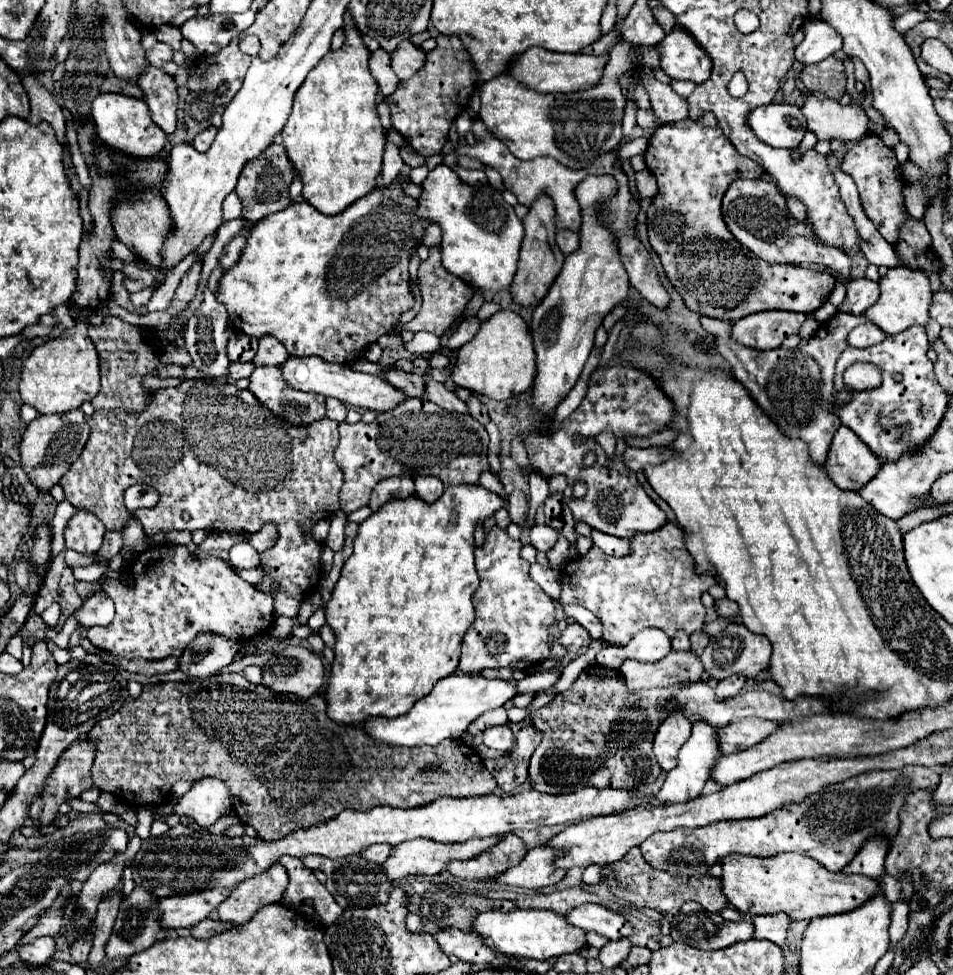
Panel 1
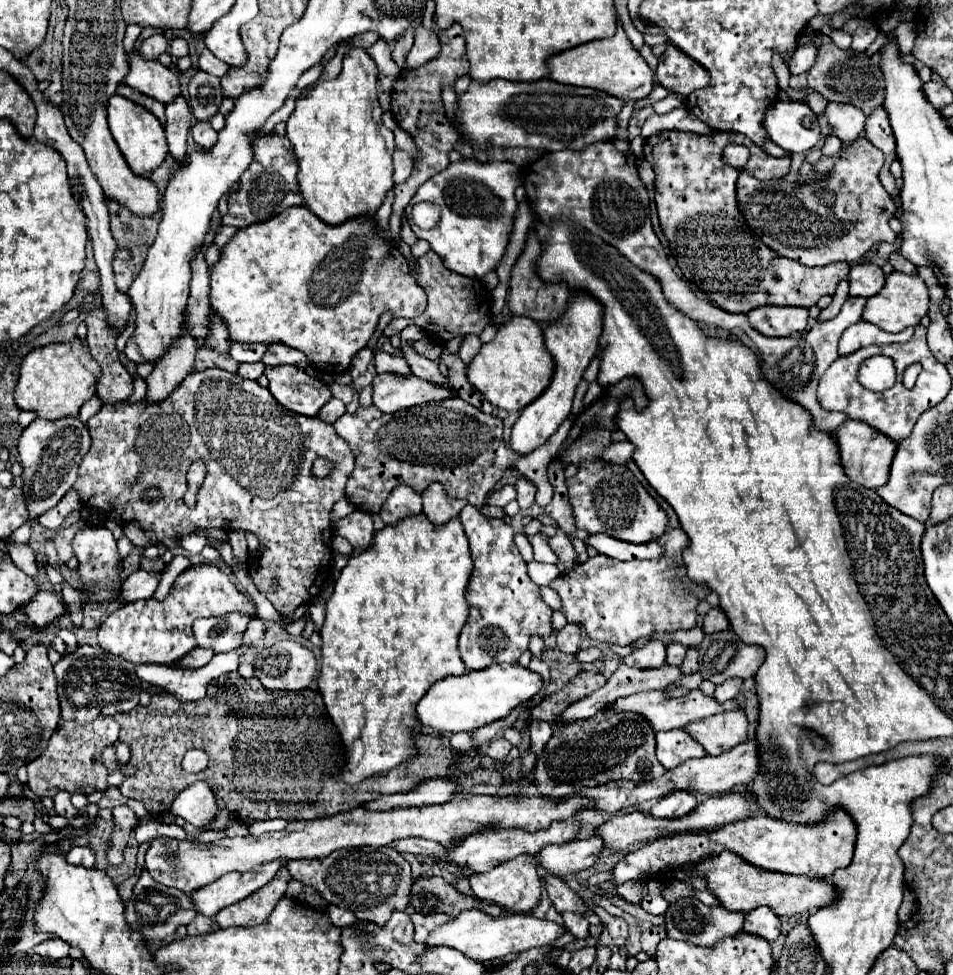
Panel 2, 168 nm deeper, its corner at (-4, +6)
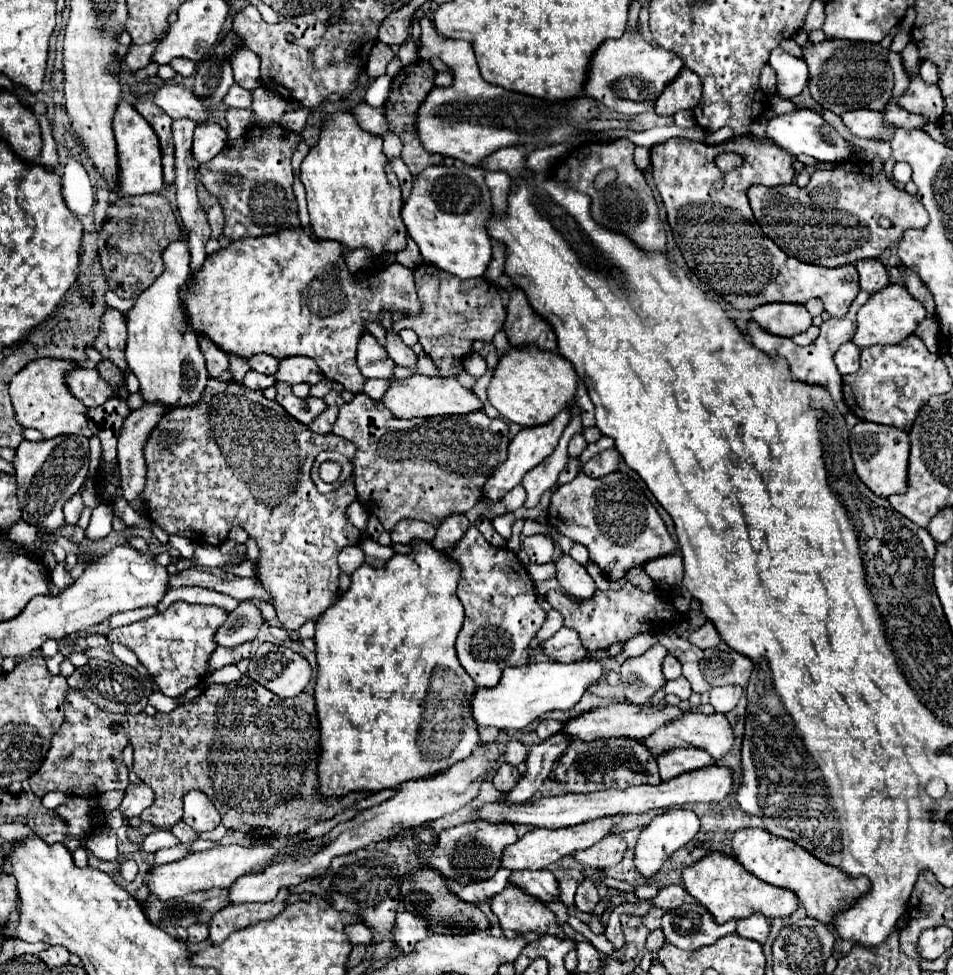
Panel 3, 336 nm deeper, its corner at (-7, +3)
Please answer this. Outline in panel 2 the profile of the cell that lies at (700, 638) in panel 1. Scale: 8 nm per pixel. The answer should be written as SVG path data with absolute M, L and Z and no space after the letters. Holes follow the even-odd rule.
M695 647L687 649L687 657L685 657L685 661L681 663L681 667L679 667L683 675L691 675L691 673L697 671L697 657L699 657L699 653L697 653Z

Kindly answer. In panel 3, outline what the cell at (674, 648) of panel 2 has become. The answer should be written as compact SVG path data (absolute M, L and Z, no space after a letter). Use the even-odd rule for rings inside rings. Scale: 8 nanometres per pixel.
M668 654L668 656L664 658L662 672L664 672L666 680L674 680L674 678L678 678L678 676L680 676L680 664L678 664L678 658L674 658L674 656Z

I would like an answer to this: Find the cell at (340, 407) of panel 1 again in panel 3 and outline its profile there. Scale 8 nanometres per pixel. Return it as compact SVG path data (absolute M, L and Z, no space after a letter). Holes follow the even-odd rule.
M328 406L318 418L314 418L314 422L308 428L316 434L330 434L332 426L334 426L334 420L338 418L338 410L340 410L338 406Z

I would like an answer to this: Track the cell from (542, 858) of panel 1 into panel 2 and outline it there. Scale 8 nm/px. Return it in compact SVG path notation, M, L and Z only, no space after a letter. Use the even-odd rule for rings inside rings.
M593 835L583 841L571 841L567 845L547 845L539 853L539 865L551 875L571 875L593 867L603 851L603 839Z

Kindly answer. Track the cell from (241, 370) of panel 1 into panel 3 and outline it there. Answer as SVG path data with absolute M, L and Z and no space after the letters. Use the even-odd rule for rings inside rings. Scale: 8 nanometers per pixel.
M250 370L242 380L242 384L246 384L252 390L264 390L268 386L274 386L274 382L276 382L276 378L272 374L258 374L254 370Z

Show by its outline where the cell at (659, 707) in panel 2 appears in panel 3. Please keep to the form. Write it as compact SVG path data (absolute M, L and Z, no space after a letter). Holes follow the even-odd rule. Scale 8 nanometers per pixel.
M614 702L610 706L600 706L596 710L584 712L578 718L572 718L566 724L566 732L572 738L580 738L580 740L596 740L596 738L610 738L610 736L634 736L634 738L646 738L650 736L656 728L660 728L662 724L666 724L668 720L676 720L678 716L684 716L686 712L680 710L678 706L664 706L664 708L656 708L652 704L646 704L642 708L638 708L636 704L626 704L626 702Z

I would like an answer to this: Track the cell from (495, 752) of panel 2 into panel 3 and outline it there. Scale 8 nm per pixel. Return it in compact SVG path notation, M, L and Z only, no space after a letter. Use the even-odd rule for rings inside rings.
M502 762L500 764L500 768L494 772L494 786L500 790L500 792L508 792L508 790L512 790L514 786L516 786L516 782L518 782L518 768L516 766L512 766L512 764L508 764L508 762Z

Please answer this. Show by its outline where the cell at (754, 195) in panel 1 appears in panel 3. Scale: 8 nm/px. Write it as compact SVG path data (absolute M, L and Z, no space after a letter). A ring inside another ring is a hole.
M878 156L864 164L864 162L854 162L846 160L842 164L836 164L830 170L816 170L808 182L808 186L800 188L798 184L788 184L788 186L750 186L748 188L748 200L754 212L756 222L760 224L762 232L788 256L798 258L808 264L816 266L826 266L826 268L836 268L836 266L846 266L846 264L856 264L856 260L870 260L870 258L880 258L884 250L894 246L900 238L902 232L908 228L924 228L929 222L929 216L924 206L904 190L898 190L888 176L882 170L882 160ZM886 216L892 220L892 230L882 230L878 226L878 218Z

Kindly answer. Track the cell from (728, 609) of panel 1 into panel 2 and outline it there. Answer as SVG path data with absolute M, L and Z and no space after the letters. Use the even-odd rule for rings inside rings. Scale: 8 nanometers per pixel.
M713 607L705 617L703 617L703 633L705 635L711 635L711 633L717 633L717 631L725 631L729 629L729 623L727 623L727 617L723 615L723 611L719 607Z

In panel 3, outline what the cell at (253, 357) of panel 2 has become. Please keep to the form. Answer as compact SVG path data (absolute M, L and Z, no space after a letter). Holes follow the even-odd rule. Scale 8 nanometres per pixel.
M258 354L252 356L248 360L250 368L256 372L264 372L264 374L274 374L278 370L278 360L274 360L274 356L266 356L266 354Z

